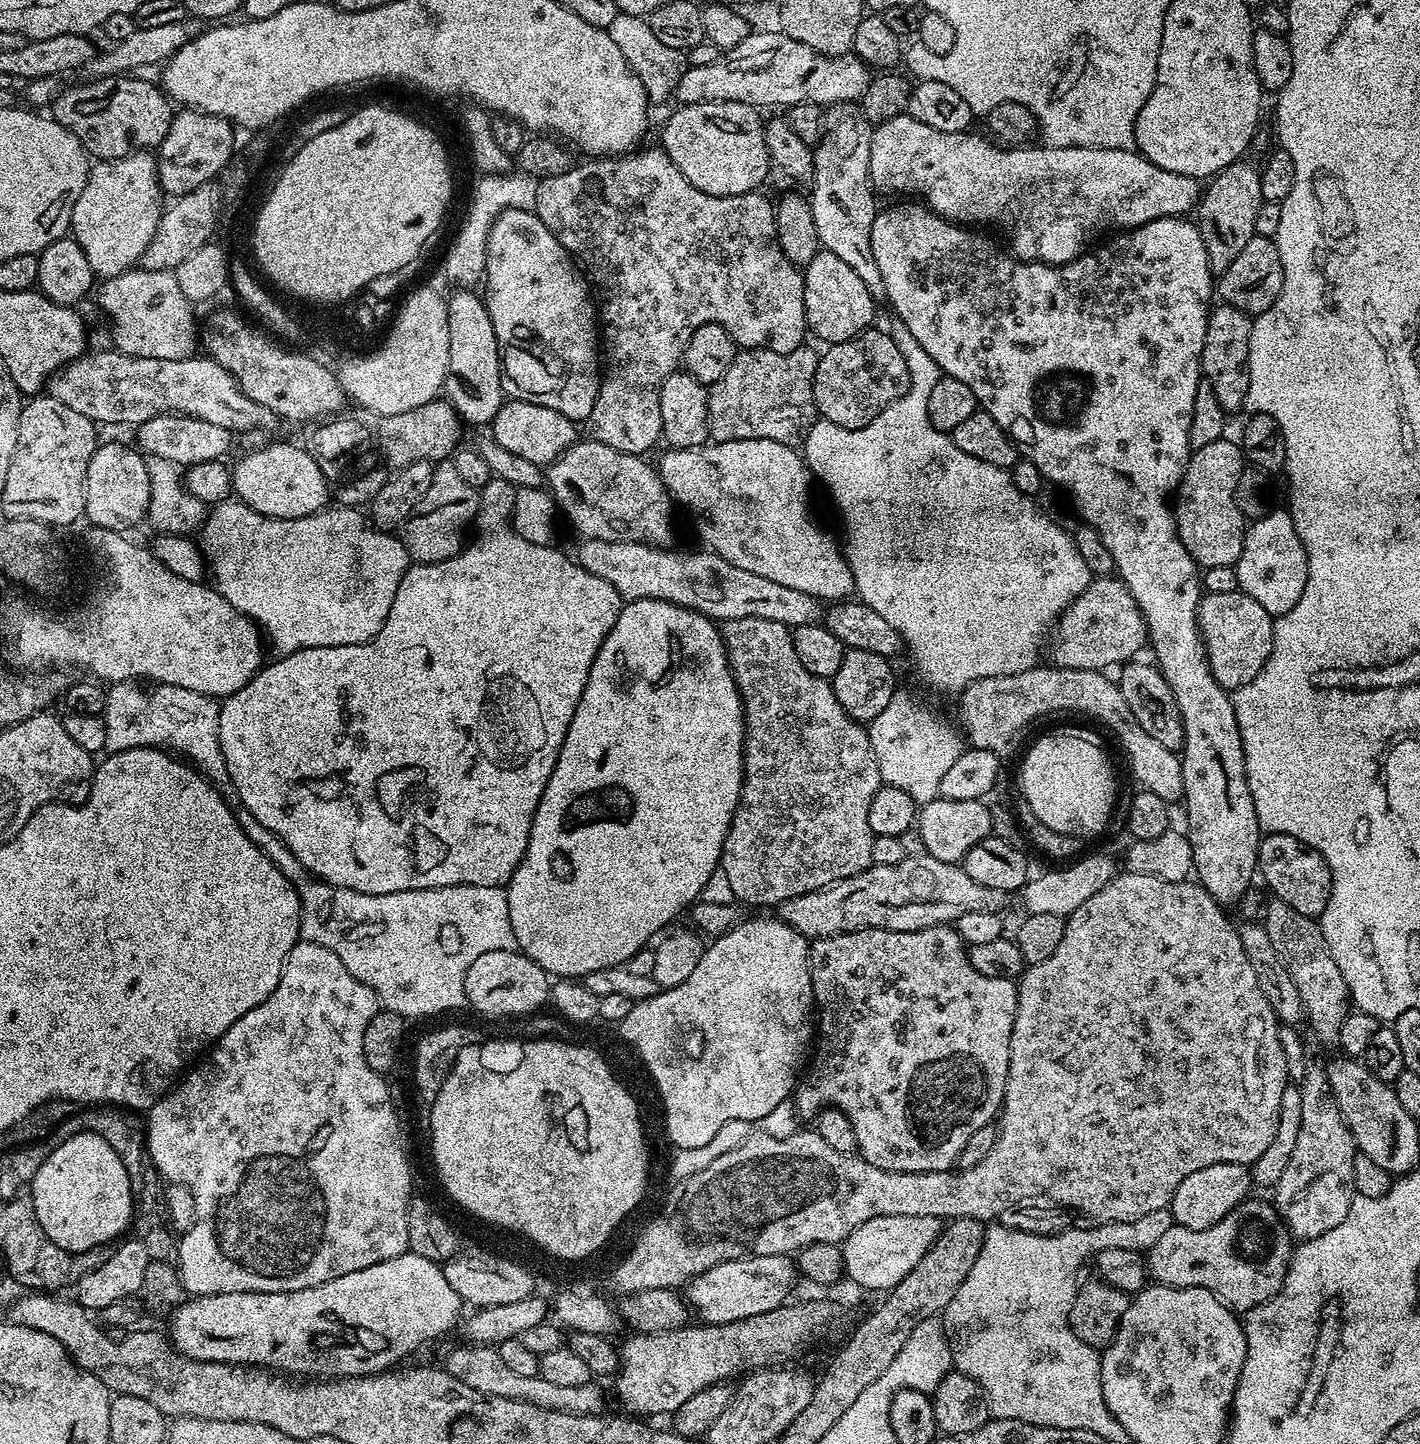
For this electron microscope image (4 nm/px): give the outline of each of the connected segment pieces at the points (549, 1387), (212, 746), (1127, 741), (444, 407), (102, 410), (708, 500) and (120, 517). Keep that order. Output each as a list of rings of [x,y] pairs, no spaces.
[[[472,1344],[468,1348],[456,1348],[442,1361],[443,1367],[455,1380],[478,1390],[482,1394],[490,1394],[498,1398],[514,1398],[522,1402],[530,1402],[534,1406],[542,1406],[545,1410],[558,1410],[568,1414],[583,1416],[599,1416],[605,1411],[604,1392],[596,1382],[586,1386],[557,1386],[546,1382],[546,1378],[535,1376],[526,1378],[523,1374],[514,1374],[514,1370],[502,1362],[502,1354],[492,1346]]]
[[[116,682],[107,689],[103,715],[107,751],[114,753],[131,748],[162,748],[179,754],[187,763],[195,766],[200,775],[205,776],[219,792],[236,788],[222,758],[218,734],[220,704],[214,702],[213,697],[186,690],[182,686],[156,684],[149,692],[136,687],[140,686],[132,682]]]
[[[1037,666],[1019,672],[1018,674],[1006,674],[1005,676],[995,676],[994,678],[982,678],[981,680],[971,680],[959,693],[960,716],[964,719],[963,731],[966,733],[966,740],[971,747],[985,748],[991,752],[1003,753],[1003,748],[1031,722],[1035,716],[1040,716],[1043,712],[1081,712],[1084,716],[1093,716],[1100,724],[1112,728],[1114,735],[1120,739],[1120,744],[1124,747],[1124,752],[1128,755],[1128,764],[1132,767],[1132,776],[1137,780],[1139,787],[1146,792],[1158,794],[1158,798],[1169,802],[1179,801],[1184,795],[1184,779],[1182,778],[1182,766],[1180,756],[1175,751],[1162,742],[1156,741],[1151,734],[1146,734],[1142,726],[1130,714],[1130,706],[1126,706],[1126,698],[1122,698],[1122,690],[1115,679],[1112,680],[1100,670],[1082,670],[1081,668],[1057,668],[1055,666]]]
[[[437,398],[403,414],[374,414],[356,410],[353,416],[337,415],[315,425],[306,447],[318,462],[331,491],[341,505],[364,506],[399,469],[410,462],[444,462],[461,447],[462,421],[447,399]]]
[[[85,351],[77,360],[71,360],[58,372],[52,373],[47,395],[66,402],[70,410],[86,414],[97,426],[103,424],[132,424],[139,426],[148,419],[164,413],[176,413],[214,422],[233,434],[251,428],[271,429],[278,417],[266,406],[246,398],[240,383],[218,362],[207,355],[193,354],[181,360],[170,358],[142,358],[127,356],[125,352]]]
[[[746,438],[665,453],[658,463],[662,482],[673,501],[692,515],[697,534],[711,551],[738,570],[762,574],[770,582],[802,590],[822,602],[844,602],[855,593],[847,555],[812,517],[814,477],[793,445]]]
[[[104,444],[97,447],[90,458],[90,466],[86,466],[84,479],[84,516],[89,525],[127,533],[128,528],[135,524],[145,523],[150,506],[150,474],[148,473],[148,460],[131,444]]]

